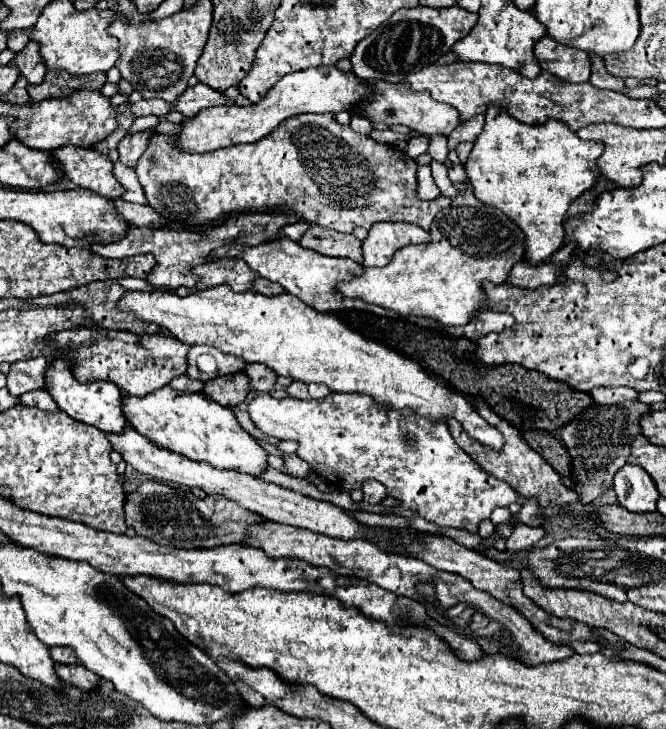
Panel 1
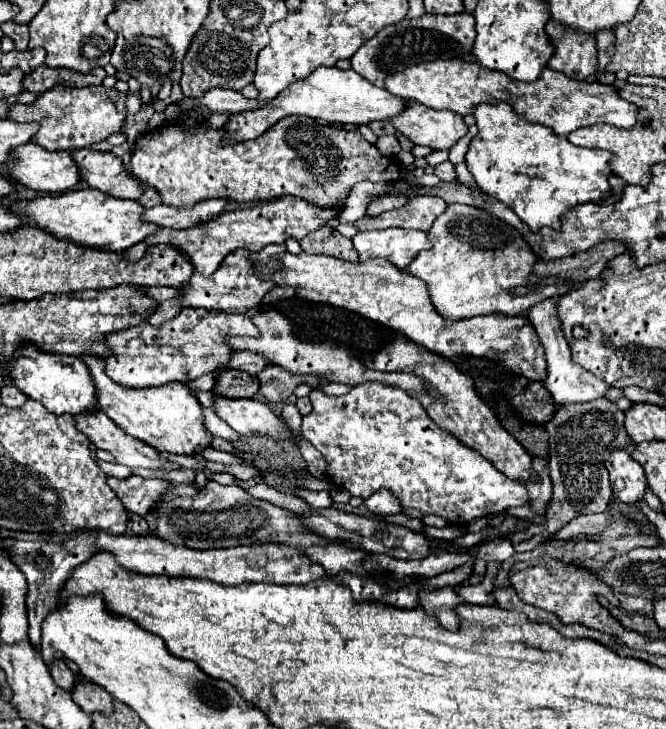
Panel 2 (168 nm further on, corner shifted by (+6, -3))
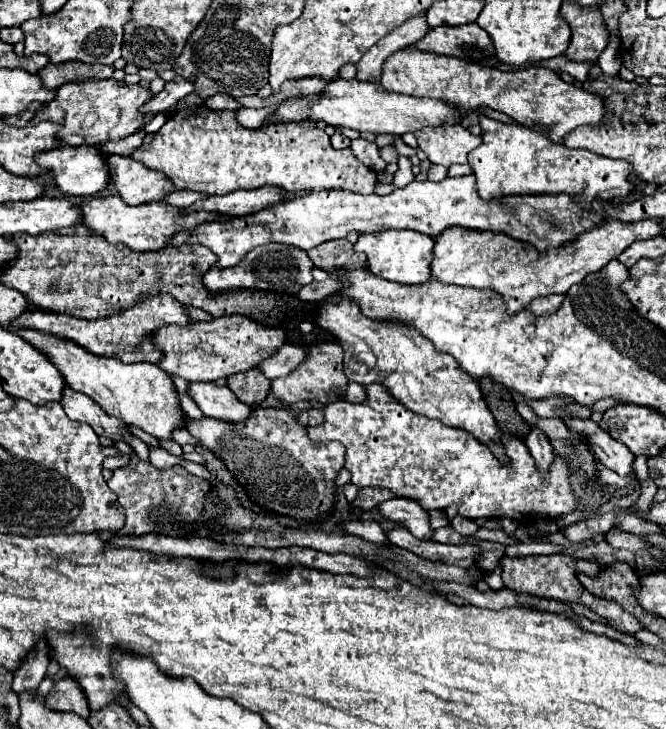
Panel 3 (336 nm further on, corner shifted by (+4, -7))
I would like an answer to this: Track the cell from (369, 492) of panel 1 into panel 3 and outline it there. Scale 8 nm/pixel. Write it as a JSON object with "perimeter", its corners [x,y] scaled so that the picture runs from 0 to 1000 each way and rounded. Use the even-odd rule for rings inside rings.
{"perimeter":[[[586,683],[586,686],[577,686],[565,697],[565,702],[580,713],[616,727],[625,738],[643,741],[649,735],[643,705],[634,700],[628,689],[619,689],[613,683]]]}

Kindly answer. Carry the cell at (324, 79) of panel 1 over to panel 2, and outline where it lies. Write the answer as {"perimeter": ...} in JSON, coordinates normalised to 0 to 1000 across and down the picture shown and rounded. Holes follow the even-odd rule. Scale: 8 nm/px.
{"perimeter":[[[480,91],[459,110],[447,110],[447,112],[435,115],[429,123],[423,123],[423,129],[417,129],[417,134],[411,134],[399,145],[378,151],[378,154],[351,156],[339,173],[339,195],[387,189],[405,173],[411,173],[420,162],[438,159],[438,156],[483,162],[495,170],[556,170],[562,165],[586,165],[586,162],[598,159],[607,148],[610,148],[607,134],[586,129],[580,121],[568,121],[568,118],[550,112],[529,93],[511,96],[505,91],[502,93]]]}

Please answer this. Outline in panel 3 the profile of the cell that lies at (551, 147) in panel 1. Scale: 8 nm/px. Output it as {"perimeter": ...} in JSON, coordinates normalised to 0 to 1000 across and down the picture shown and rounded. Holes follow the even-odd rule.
{"perimeter":[[[727,156],[721,159],[721,173],[724,173],[724,198],[703,211],[703,225],[715,241],[718,266],[727,274],[754,274],[760,269],[775,266],[859,266],[859,272],[865,272],[871,283],[889,283],[892,274],[934,272],[949,261],[949,252],[943,250],[949,230],[937,219],[916,219],[910,214],[883,206],[859,206],[847,198],[832,198],[823,189],[823,178],[808,173],[757,170]]]}

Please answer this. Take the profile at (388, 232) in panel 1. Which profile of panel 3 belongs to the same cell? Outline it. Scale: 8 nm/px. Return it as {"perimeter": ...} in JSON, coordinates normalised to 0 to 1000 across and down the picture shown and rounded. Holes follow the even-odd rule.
{"perimeter":[[[574,316],[571,321],[541,321],[532,335],[535,346],[550,346],[556,373],[568,376],[577,384],[601,390],[634,390],[646,384],[646,359],[649,359],[652,329],[625,316]]]}

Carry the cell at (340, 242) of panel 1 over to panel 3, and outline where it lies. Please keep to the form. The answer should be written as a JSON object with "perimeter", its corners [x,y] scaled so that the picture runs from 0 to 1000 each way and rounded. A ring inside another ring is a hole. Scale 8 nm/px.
{"perimeter":[[[520,326],[486,332],[462,343],[462,351],[474,368],[483,368],[489,373],[498,373],[505,368],[538,368],[550,362],[547,348],[532,346],[529,335]]]}

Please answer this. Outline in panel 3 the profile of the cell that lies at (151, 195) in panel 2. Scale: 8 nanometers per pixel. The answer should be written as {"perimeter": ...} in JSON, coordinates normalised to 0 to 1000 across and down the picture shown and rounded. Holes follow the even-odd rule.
{"perimeter":[[[261,261],[261,263],[255,263],[255,266],[246,272],[246,277],[252,277],[255,283],[264,283],[264,285],[279,285],[279,283],[288,283],[294,274],[303,274],[303,272],[309,272],[309,266]]]}

